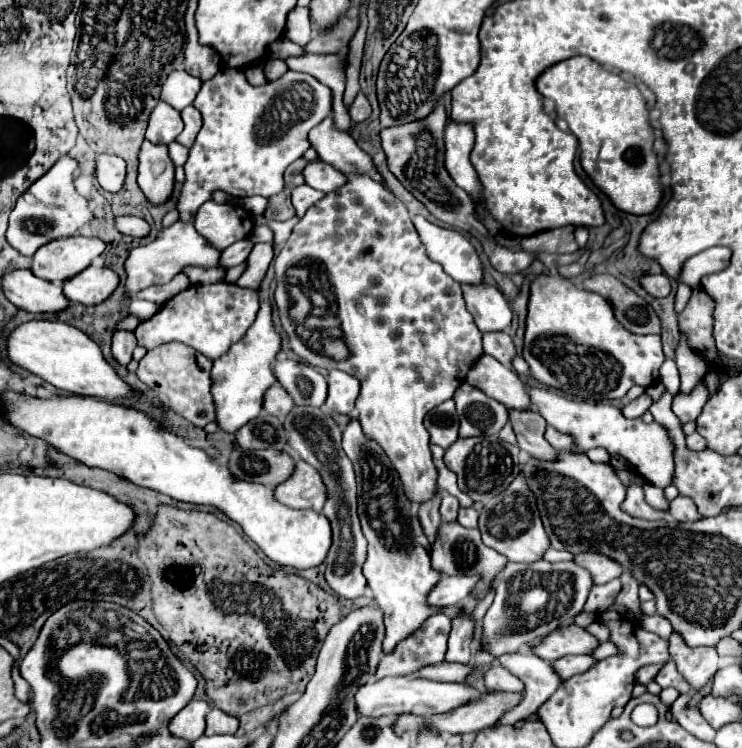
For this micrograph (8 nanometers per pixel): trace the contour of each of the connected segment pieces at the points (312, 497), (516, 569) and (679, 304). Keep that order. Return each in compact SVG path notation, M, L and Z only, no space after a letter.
M297 461L295 473L275 487L275 497L291 509L321 511L327 501L327 489L317 469L305 461Z
M539 559L533 563L507 563L497 579L495 601L483 617L485 651L493 657L515 653L535 637L547 635L561 623L567 623L581 613L591 587L591 575L573 561L547 563Z
M679 283L675 295L677 313L683 311L687 303L689 303L689 297L691 297L691 287L689 287L689 285L685 285L685 283Z

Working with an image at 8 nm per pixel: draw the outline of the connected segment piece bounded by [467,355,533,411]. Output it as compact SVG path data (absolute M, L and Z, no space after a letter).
M489 355L477 359L477 363L467 373L467 381L509 409L527 411L533 407L527 387L517 377L517 373Z

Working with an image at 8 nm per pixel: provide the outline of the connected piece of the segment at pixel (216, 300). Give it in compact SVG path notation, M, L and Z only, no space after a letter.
M213 283L213 285L191 285L189 289L181 291L177 297L169 299L151 319L145 319L137 325L135 339L139 343L139 347L145 347L147 351L163 345L163 343L171 343L171 341L179 341L185 343L193 349L197 349L199 353L203 353L209 359L217 359L221 355L225 355L229 351L229 347L237 341L241 341L247 333L247 329L253 325L255 317L259 311L259 291L255 289L243 289L235 283Z

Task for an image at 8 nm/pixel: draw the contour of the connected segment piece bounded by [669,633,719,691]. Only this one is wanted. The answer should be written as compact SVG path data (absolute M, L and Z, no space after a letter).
M677 633L669 639L669 653L679 673L693 685L693 691L699 691L719 669L719 655L713 647L687 647Z

